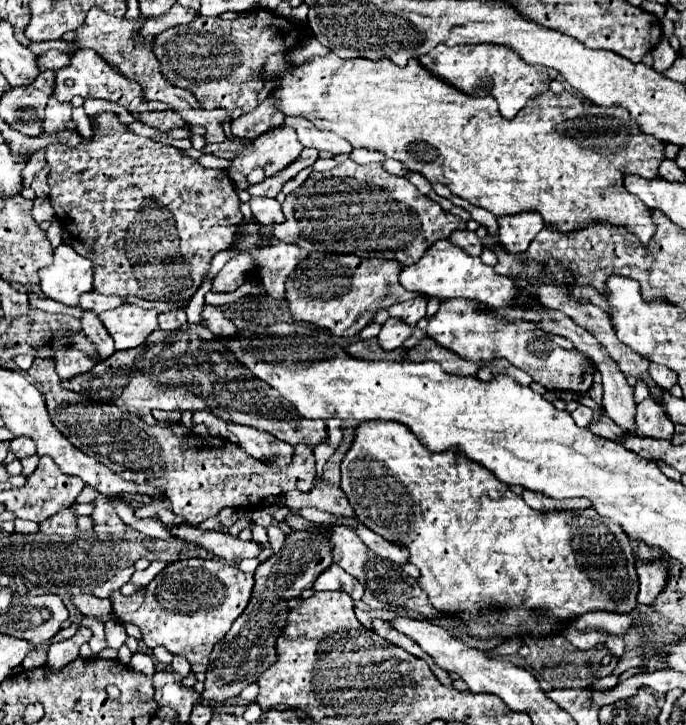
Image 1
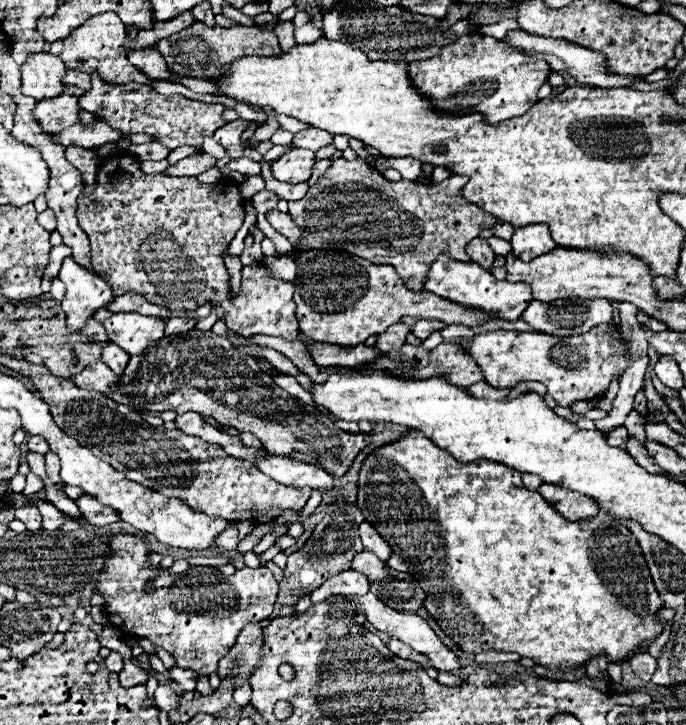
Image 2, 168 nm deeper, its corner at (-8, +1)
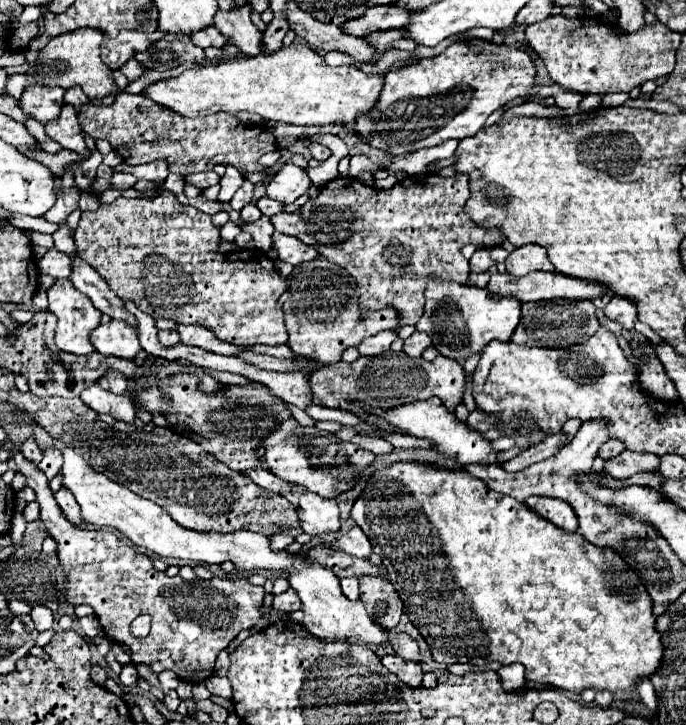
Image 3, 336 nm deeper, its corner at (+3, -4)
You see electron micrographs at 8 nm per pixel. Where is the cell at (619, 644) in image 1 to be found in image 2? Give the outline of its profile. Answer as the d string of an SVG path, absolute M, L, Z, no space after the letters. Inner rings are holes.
M647 652L635 654L629 660L629 664L631 664L635 676L639 676L643 682L649 682L651 676L653 676L653 672L655 672L655 668L657 668L657 660L651 654L647 654Z

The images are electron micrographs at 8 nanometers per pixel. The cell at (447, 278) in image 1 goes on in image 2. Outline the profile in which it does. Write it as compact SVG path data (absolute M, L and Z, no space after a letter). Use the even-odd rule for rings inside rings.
M439 256L439 260L435 260L429 278L425 282L425 290L441 298L447 298L451 302L457 302L461 306L483 310L487 318L499 318L499 320L519 320L523 310L533 300L531 288L527 288L527 284L511 284L507 280L495 280L493 274L481 268L477 262L457 262L451 260L449 256Z

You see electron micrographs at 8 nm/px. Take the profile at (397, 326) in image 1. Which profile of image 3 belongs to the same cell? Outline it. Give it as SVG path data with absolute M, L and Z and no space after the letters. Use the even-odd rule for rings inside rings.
M384 331L384 333L376 333L368 339L362 341L362 345L358 347L360 355L380 355L384 351L390 349L390 343L396 339L396 331Z

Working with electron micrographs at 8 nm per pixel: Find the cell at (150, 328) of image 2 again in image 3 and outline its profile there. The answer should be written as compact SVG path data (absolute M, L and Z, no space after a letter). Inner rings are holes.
M112 319L106 325L98 325L92 331L90 341L96 347L96 351L122 359L134 359L142 351L136 329L132 329L126 321L116 319Z

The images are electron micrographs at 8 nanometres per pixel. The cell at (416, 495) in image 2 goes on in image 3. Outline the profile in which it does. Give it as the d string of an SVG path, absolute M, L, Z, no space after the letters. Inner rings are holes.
M396 461L388 467L382 467L376 471L362 495L356 499L350 517L356 521L356 525L368 535L374 553L382 557L384 567L388 569L388 579L398 591L400 599L404 601L404 611L410 617L412 625L420 631L420 635L430 645L430 651L438 663L472 663L478 667L484 667L490 661L500 661L502 665L508 663L522 663L526 667L526 679L552 685L560 689L568 689L574 693L580 693L582 689L608 689L608 691L626 691L632 689L636 679L652 675L660 661L662 661L662 643L660 633L654 629L654 615L652 615L652 599L636 575L634 569L626 565L626 561L608 547L598 547L586 541L580 533L568 533L562 529L556 529L550 521L544 521L538 513L532 513L528 505L522 505L514 497L508 497L504 493L496 493L484 485L484 481L472 477L466 469L444 469L436 465L426 465L418 461Z

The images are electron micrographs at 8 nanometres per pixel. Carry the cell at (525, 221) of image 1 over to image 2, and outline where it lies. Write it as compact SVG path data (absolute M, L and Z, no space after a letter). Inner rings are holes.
M531 224L531 228L515 228L511 246L513 246L513 254L517 258L521 258L523 262L529 262L537 256L551 252L557 244L553 242L551 234L547 232L547 226Z

